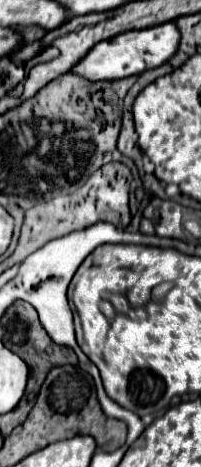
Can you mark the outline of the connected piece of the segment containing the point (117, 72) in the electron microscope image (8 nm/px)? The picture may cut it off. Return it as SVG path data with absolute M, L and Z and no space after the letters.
M175 21L139 29L139 31L119 33L111 39L101 41L99 45L95 45L71 71L73 73L79 71L79 73L83 73L83 77L89 77L91 81L103 81L103 79L109 81L109 79L123 79L127 75L139 75L151 67L159 67L165 61L169 61L175 55L175 51L179 49L179 41L181 41L181 33L179 33L179 27L175 25Z

